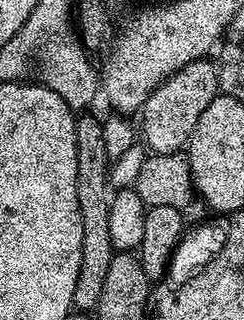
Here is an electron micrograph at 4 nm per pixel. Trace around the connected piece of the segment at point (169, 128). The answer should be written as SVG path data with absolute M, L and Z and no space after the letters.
M206 58L184 64L177 72L169 74L148 96L140 111L140 138L145 149L150 154L179 153L189 143L196 124L200 124L204 108L208 108L208 104L212 104L219 93L217 65Z

